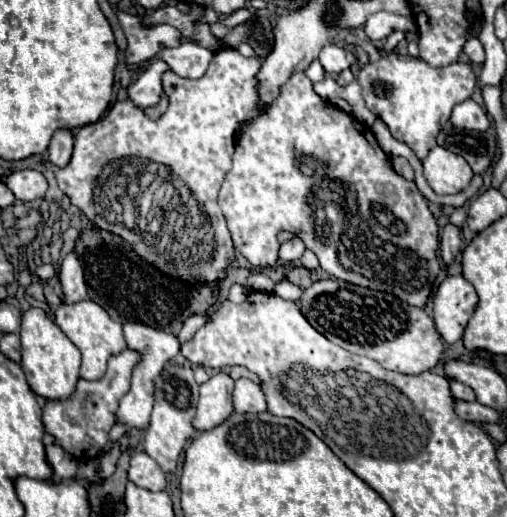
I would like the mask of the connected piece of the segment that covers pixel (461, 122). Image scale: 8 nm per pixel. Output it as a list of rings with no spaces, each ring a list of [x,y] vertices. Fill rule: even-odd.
[[[466,100],[466,102],[458,104],[452,110],[450,122],[452,122],[454,128],[460,128],[460,130],[486,132],[490,128],[490,120],[488,120],[486,112],[474,100]]]

